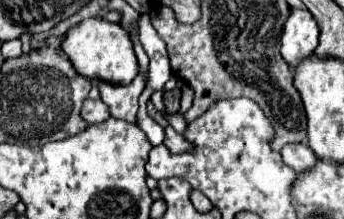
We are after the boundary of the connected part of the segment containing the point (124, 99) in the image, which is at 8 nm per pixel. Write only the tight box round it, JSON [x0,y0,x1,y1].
[97,74,147,122]

